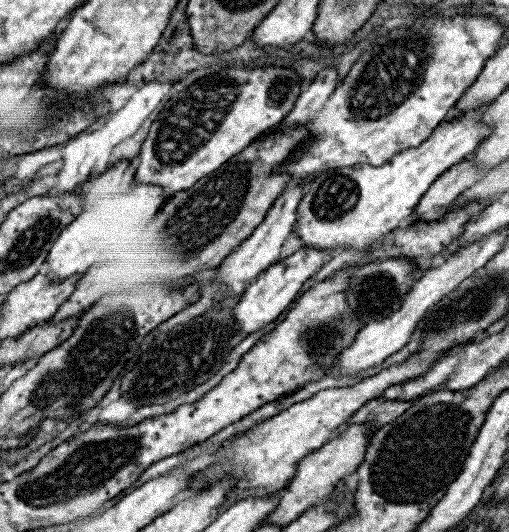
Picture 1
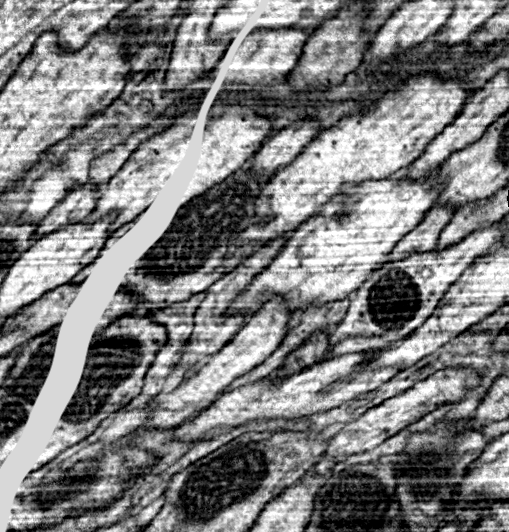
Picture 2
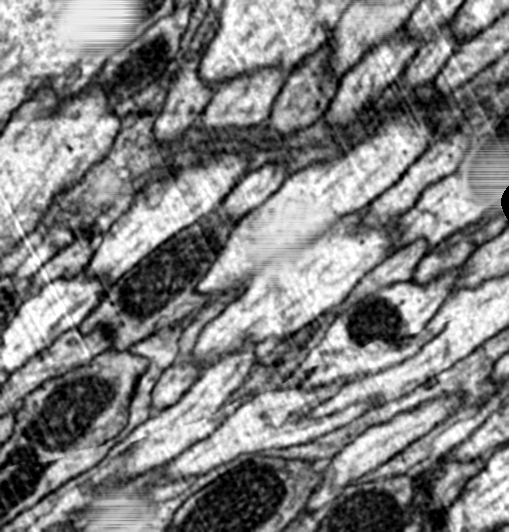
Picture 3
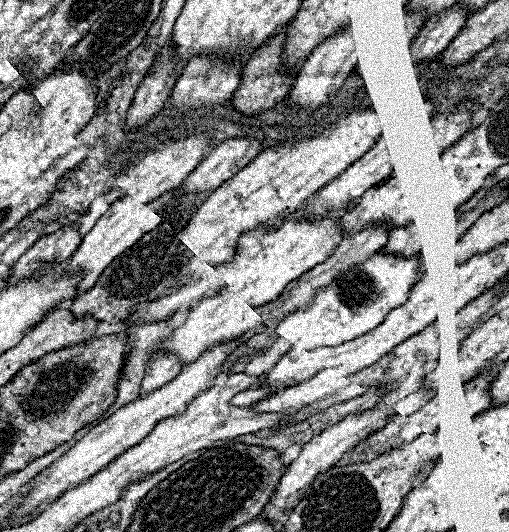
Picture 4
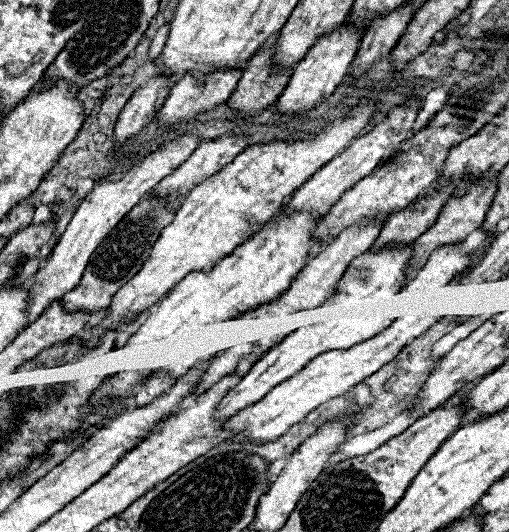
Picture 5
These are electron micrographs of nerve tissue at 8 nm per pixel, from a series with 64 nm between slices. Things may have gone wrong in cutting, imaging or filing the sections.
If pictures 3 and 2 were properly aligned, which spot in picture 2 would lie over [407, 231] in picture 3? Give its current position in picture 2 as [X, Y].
[424, 205]

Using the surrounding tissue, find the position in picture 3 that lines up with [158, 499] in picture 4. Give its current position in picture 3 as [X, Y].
[187, 517]

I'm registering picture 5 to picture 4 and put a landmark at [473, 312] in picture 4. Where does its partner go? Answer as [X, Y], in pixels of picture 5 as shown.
[463, 319]

